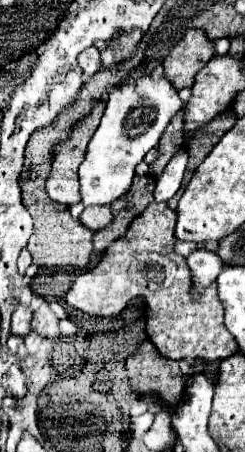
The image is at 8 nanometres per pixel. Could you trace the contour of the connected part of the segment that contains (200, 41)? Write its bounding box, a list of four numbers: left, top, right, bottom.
[164,28,216,90]

